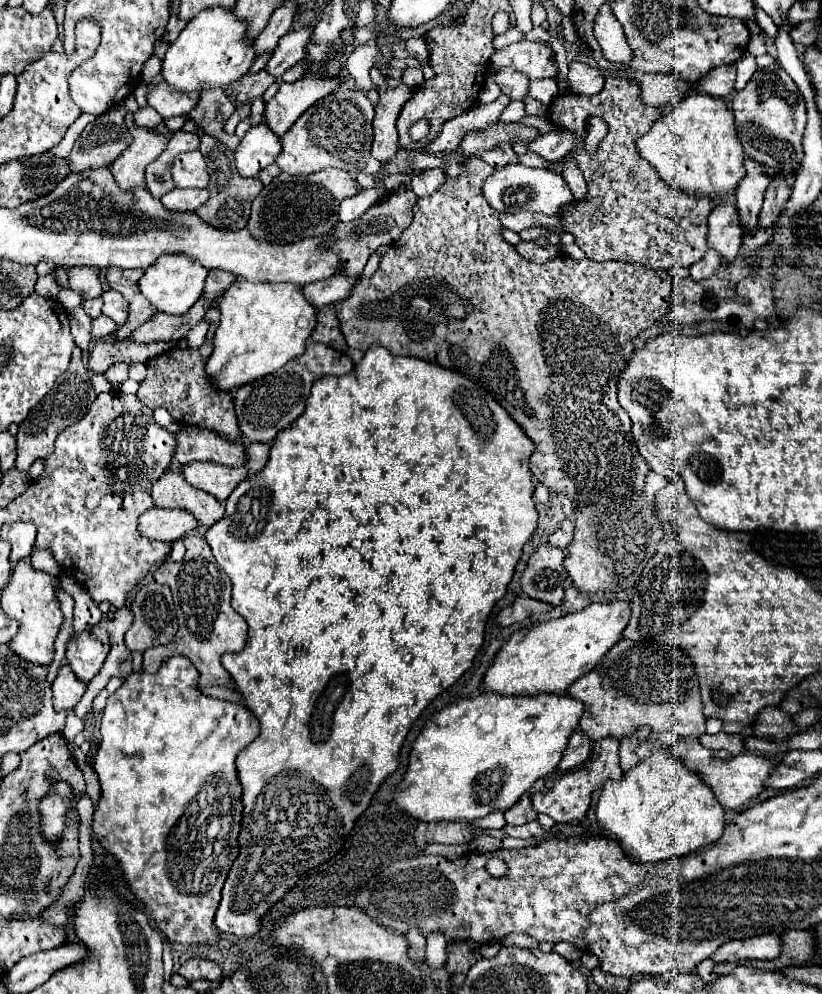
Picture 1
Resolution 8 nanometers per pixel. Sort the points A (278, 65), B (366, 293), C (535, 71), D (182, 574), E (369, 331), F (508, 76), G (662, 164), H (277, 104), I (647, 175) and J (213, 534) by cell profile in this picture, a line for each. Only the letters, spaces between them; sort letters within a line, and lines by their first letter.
A
B E
C
D
F
G
H
I
J

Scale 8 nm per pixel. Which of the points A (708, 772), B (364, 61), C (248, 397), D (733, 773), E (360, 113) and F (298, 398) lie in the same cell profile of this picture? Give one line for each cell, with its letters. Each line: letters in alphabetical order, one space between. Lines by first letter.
A D
B
C F
E

